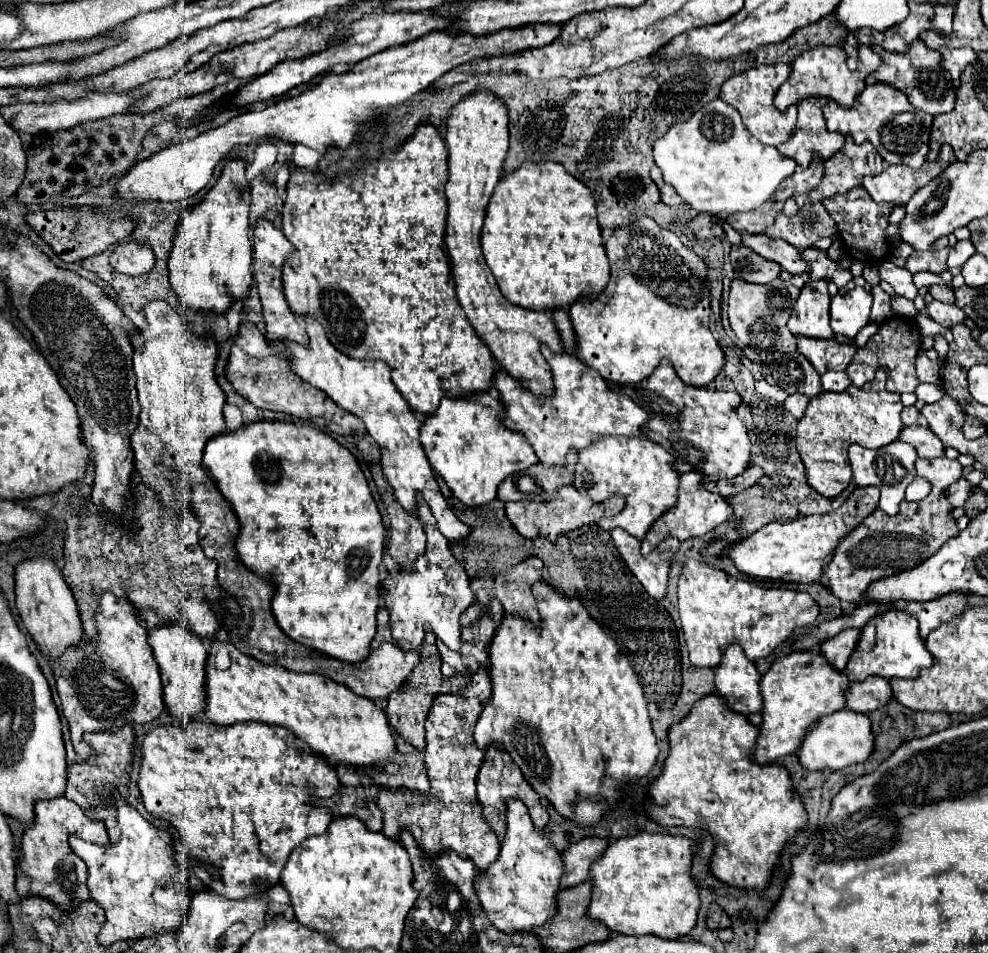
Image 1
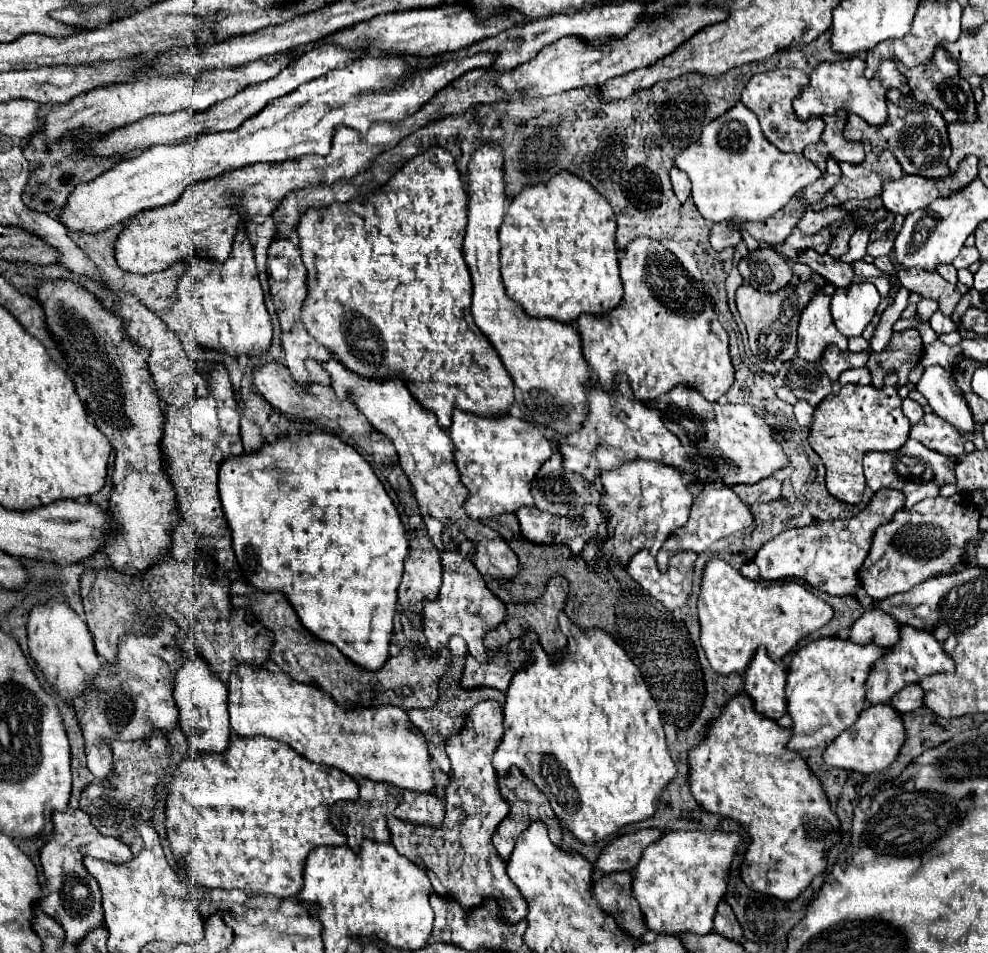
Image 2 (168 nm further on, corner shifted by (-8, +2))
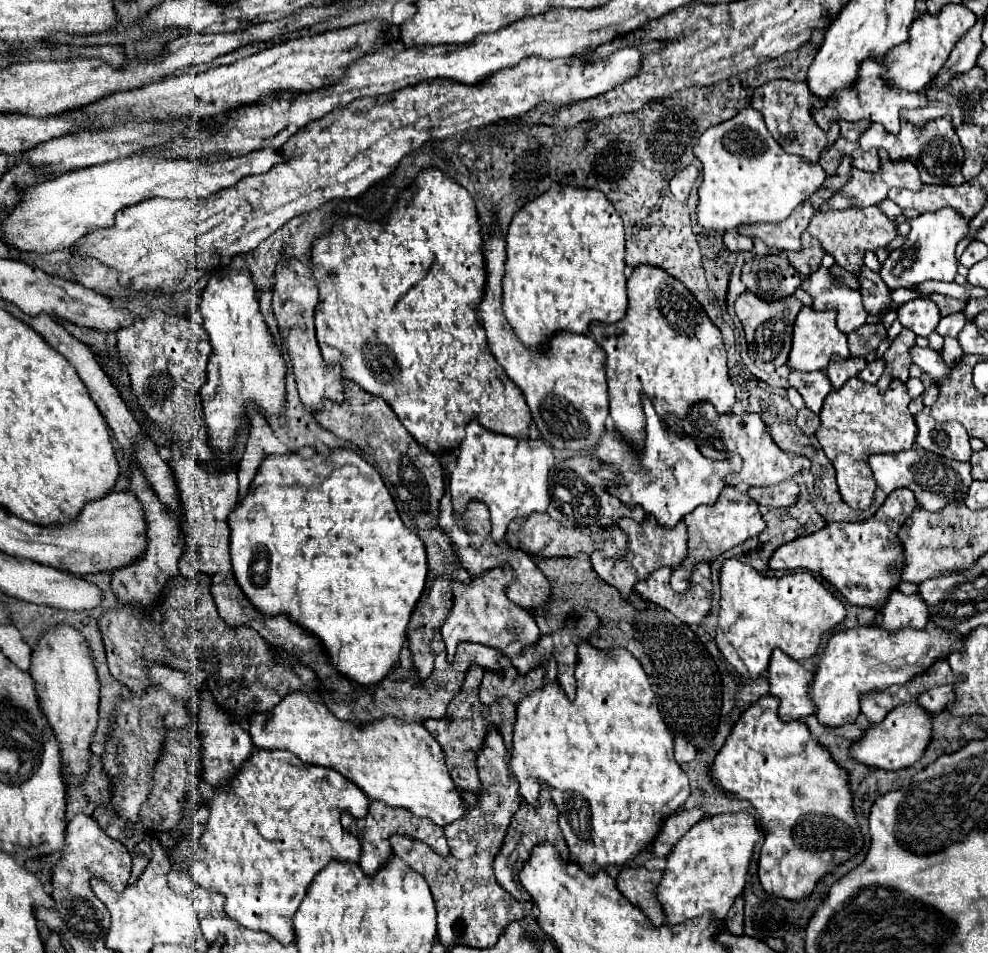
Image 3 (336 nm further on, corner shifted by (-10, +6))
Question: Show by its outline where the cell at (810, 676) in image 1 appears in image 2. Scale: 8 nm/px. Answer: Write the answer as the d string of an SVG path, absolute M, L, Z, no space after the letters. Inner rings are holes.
M823 637L803 645L791 659L785 683L787 713L793 719L793 735L787 743L789 751L813 749L827 745L839 733L849 729L857 719L865 703L865 681L867 675L887 649L877 645L855 645L835 637Z

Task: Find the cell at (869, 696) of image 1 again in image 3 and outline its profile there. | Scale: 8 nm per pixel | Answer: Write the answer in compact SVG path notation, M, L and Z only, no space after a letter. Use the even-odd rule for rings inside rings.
M939 685L929 689L919 697L919 705L931 713L943 711L949 703L955 701L955 687L953 685Z

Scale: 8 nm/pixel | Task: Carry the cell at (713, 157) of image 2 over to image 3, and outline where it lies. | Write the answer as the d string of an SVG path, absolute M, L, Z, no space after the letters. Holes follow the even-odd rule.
M753 107L739 111L731 121L707 129L693 151L703 163L697 221L701 227L713 231L727 231L743 223L785 221L827 177L821 165L785 153L767 131L763 115Z

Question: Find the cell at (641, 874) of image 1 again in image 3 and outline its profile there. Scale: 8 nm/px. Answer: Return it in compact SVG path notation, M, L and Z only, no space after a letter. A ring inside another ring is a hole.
M725 813L701 819L683 835L671 855L667 857L667 869L657 887L657 899L663 905L669 925L683 923L687 919L701 917L705 911L715 911L719 919L725 919L733 901L743 893L747 883L747 871L753 857L753 849L759 841L759 829L753 815Z

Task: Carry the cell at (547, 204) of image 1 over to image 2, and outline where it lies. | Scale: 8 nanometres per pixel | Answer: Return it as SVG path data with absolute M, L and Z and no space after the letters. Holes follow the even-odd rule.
M555 173L549 181L529 185L507 207L499 227L501 277L507 295L531 317L571 323L583 311L607 313L617 307L623 285L617 265L615 217L611 205L593 185L573 173Z

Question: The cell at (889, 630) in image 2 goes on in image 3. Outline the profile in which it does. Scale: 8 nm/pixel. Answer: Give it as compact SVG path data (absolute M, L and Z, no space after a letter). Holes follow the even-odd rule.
M893 591L885 607L881 609L881 623L879 627L887 631L897 631L905 627L923 629L929 623L927 605L919 595L903 595L901 591Z

